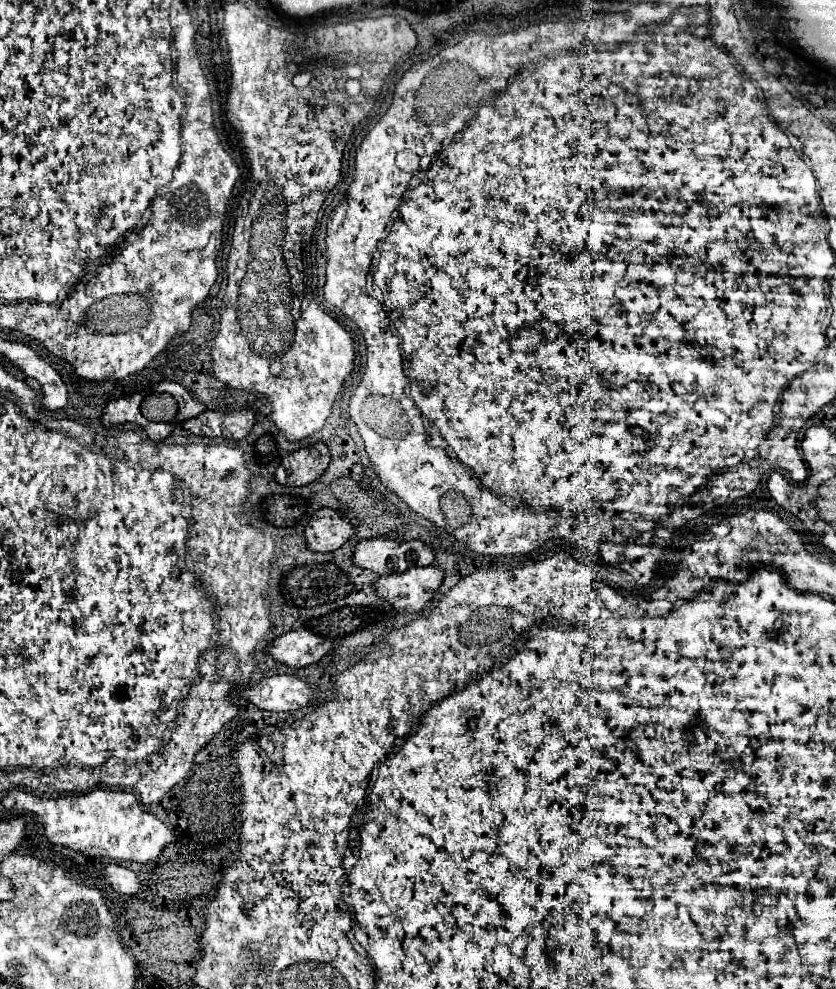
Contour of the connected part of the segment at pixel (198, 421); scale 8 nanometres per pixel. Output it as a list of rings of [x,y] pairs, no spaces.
[[[243,408],[233,412],[207,410],[189,422],[183,422],[183,428],[197,436],[223,438],[223,440],[241,440],[255,426],[255,410]]]

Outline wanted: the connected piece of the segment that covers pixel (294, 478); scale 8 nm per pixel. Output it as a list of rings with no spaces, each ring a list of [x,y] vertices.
[[[315,442],[307,448],[301,448],[285,456],[275,472],[275,480],[285,486],[311,484],[327,470],[329,462],[331,462],[331,452],[327,444]]]

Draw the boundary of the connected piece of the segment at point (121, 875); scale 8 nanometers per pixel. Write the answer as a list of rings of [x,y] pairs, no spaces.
[[[109,864],[105,868],[105,876],[111,882],[111,888],[119,894],[127,894],[127,896],[135,896],[141,890],[141,882],[137,878],[137,874],[129,868],[117,866],[117,864]]]

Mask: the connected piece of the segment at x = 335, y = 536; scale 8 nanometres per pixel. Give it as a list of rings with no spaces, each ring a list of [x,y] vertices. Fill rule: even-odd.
[[[321,508],[317,510],[307,528],[305,538],[307,546],[315,552],[333,552],[349,542],[353,536],[353,524],[343,516],[341,510]]]

